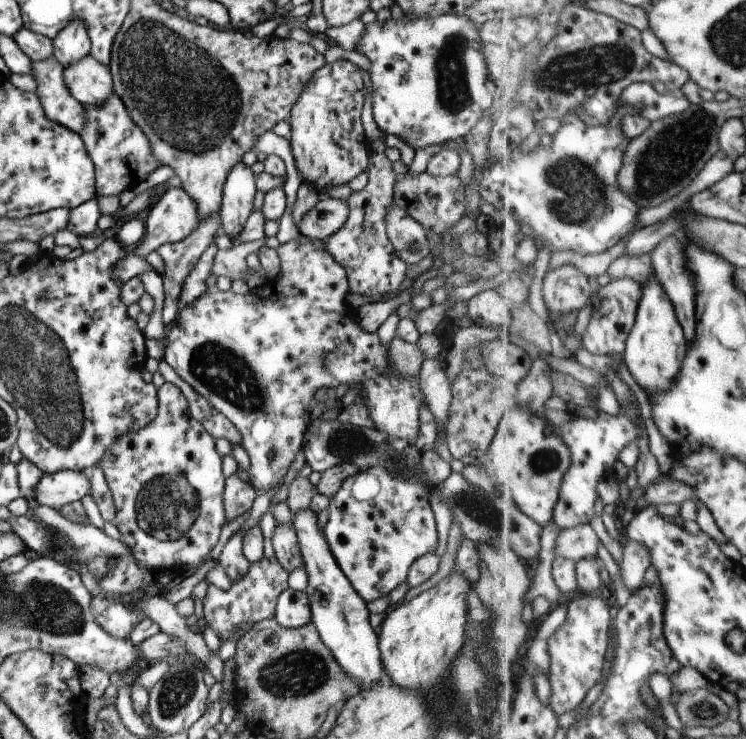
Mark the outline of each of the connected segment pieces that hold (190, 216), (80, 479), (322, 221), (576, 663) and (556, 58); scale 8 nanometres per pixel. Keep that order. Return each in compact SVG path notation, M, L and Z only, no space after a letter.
M164 186L161 189L144 216L146 239L132 250L132 253L140 257L146 257L149 253L155 252L165 243L182 241L199 226L200 222L196 204L190 199L190 196L183 189L170 186Z
M59 471L43 473L33 491L33 500L38 505L48 506L56 511L80 501L89 494L90 480L86 472Z
M322 192L318 203L299 221L299 230L308 239L324 241L345 224L348 216L345 200L331 199Z
M584 596L571 602L566 622L549 638L551 672L548 676L552 687L551 707L562 717L573 712L585 702L588 690L602 678L606 654L610 648L612 610L604 598Z
M578 2L571 3L563 13L561 19L561 30L560 35L547 46L542 46L539 49L549 49L552 52L552 56L550 56L550 60L546 62L546 64L536 64L538 68L534 70L534 76L536 76L536 84L532 83L532 78L530 78L530 85L532 85L534 92L538 88L542 88L544 90L544 97L542 99L537 99L539 102L539 111L538 114L549 116L552 119L561 119L563 120L569 113L573 113L574 111L580 114L582 119L585 119L586 123L589 123L589 126L596 127L599 125L606 125L612 122L612 118L618 114L618 106L621 106L622 103L622 94L624 94L624 90L628 88L628 86L632 86L635 83L649 83L652 85L656 85L656 82L664 83L668 92L680 93L682 88L684 88L684 84L688 84L688 80L691 80L690 74L682 69L678 64L672 63L671 61L662 60L662 58L658 58L658 56L654 56L652 52L648 52L648 48L644 46L644 40L642 40L642 32L635 28L634 26L629 26L620 20L617 20L615 17L611 17L602 13L600 11L592 10L590 8L586 8L586 6L581 5Z

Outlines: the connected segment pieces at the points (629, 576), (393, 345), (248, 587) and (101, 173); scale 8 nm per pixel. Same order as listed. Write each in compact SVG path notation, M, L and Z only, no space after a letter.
M630 540L625 546L624 559L621 564L623 582L631 592L636 593L644 586L646 574L652 566L651 553L640 542Z
M396 336L388 346L393 373L418 377L425 356L417 344L408 344Z
M263 557L249 564L246 575L232 583L230 590L220 590L210 585L208 594L202 600L204 605L204 622L210 627L220 641L232 638L238 632L240 624L253 624L275 619L278 596L289 588L289 573L275 560Z
M113 94L100 107L85 107L86 127L79 136L86 146L95 169L96 196L120 195L133 188L159 166L153 156L148 138L142 133L126 111L124 104Z

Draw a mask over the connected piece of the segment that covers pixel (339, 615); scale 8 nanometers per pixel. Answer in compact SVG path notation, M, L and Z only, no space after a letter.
M311 508L299 513L292 524L298 536L303 563L308 573L308 587L305 592L311 607L311 622L319 638L332 652L345 674L352 681L362 685L361 690L379 684L382 678L379 636L370 625L367 603L356 593L348 578L333 560L323 530L318 527L317 515L312 513Z

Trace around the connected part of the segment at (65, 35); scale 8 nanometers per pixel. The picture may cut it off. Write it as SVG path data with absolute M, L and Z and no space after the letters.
M79 19L70 22L52 40L55 47L52 56L62 64L64 69L80 63L82 58L91 52L90 38Z

